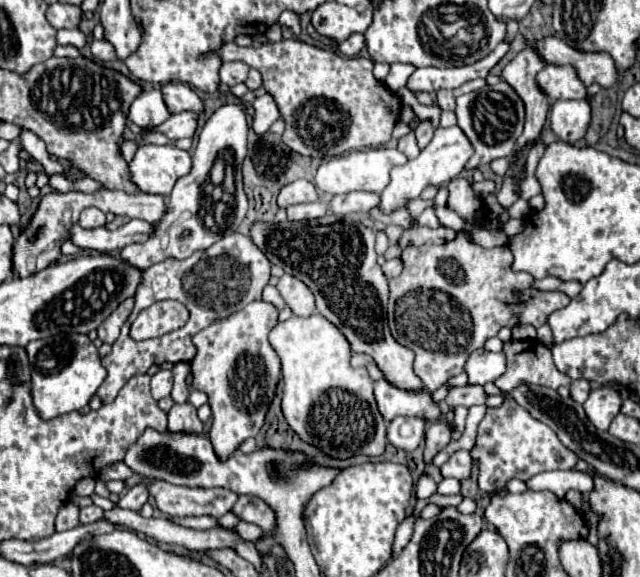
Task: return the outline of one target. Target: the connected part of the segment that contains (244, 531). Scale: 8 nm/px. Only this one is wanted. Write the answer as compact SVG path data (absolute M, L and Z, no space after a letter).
M239 522L235 528L233 528L241 538L245 538L245 540L251 540L251 542L255 542L255 540L259 540L261 538L261 534L263 534L263 530L259 528L259 526L255 526L255 524L249 524L249 522Z

